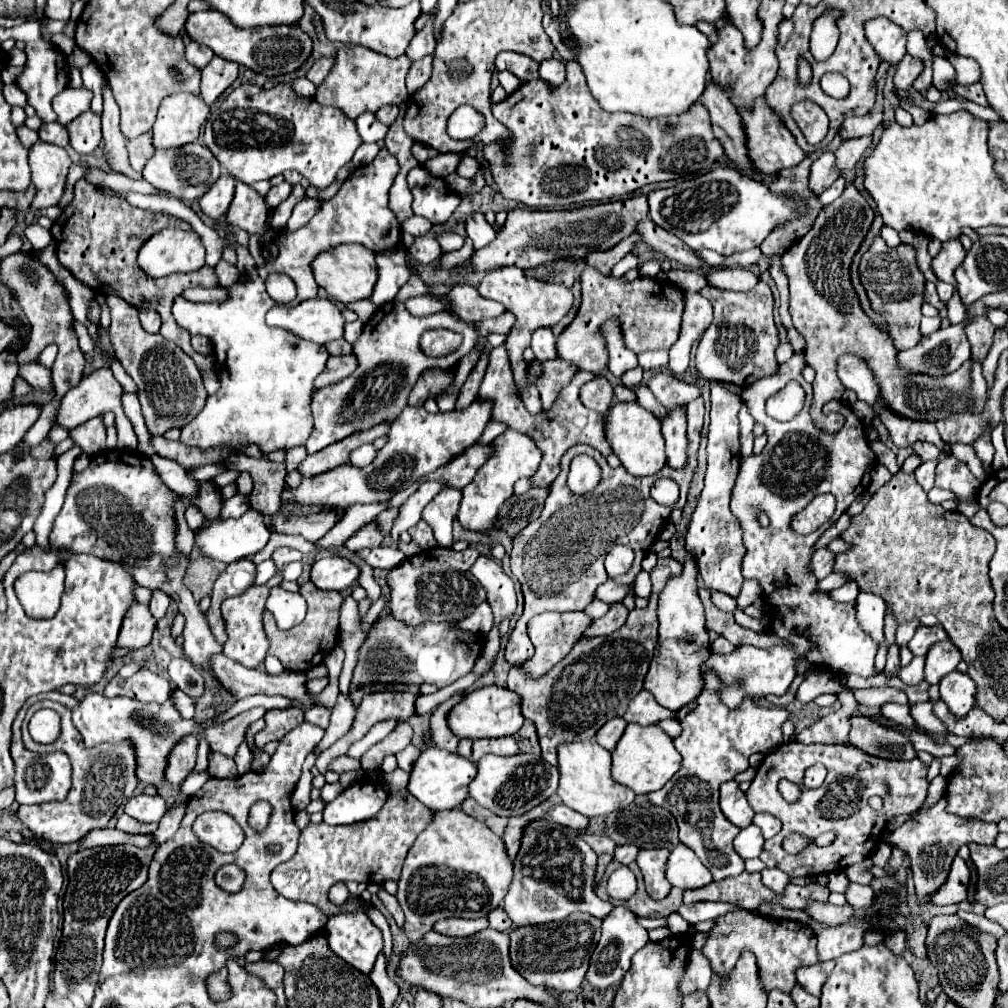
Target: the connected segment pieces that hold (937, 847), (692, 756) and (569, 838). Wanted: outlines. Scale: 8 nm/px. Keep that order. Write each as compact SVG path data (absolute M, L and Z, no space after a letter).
M942 796L934 806L918 810L916 814L910 814L910 818L896 828L894 832L888 832L882 836L884 842L888 842L894 848L902 848L912 860L912 876L916 884L916 894L920 900L926 900L930 890L940 888L948 876L950 864L962 844L994 845L998 836L998 824L984 822L978 818L960 818L956 814L946 812L946 796Z
M708 672L706 680L708 686L698 696L698 706L680 720L682 734L674 738L674 746L682 754L682 768L664 788L648 794L648 798L676 816L680 842L696 852L702 864L712 872L714 880L722 880L744 872L744 860L732 848L732 840L740 830L722 814L718 806L718 788L738 772L744 772L748 768L748 758L754 752L772 752L782 744L780 726L788 720L790 712L786 708L756 706L748 698L738 710L728 710L722 700L718 700L718 688L722 686L714 680L714 672Z
M536 820L524 830L520 852L514 860L514 880L504 910L514 928L558 922L574 912L588 912L598 918L610 914L612 904L600 900L592 890L596 874L596 852L580 838L578 832L552 820Z

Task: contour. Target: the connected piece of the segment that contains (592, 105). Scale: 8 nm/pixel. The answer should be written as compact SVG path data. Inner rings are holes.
M574 60L568 64L568 76L560 86L550 88L548 82L530 80L524 82L506 100L492 104L492 116L510 128L516 136L516 146L508 156L508 164L500 166L500 148L496 144L484 144L482 154L492 172L498 192L508 198L526 204L536 210L562 210L578 208L584 202L608 202L626 198L638 192L646 184L668 182L700 170L710 170L718 156L724 154L722 144L716 140L710 128L710 116L700 102L694 102L680 116L666 118L642 118L636 114L608 114L600 108L588 90L582 66Z

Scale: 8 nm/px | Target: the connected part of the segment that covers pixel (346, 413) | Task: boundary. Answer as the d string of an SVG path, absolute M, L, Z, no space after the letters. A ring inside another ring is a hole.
M386 302L378 306L376 314L364 324L364 330L360 338L354 342L354 354L358 358L358 368L342 382L314 390L312 396L312 418L314 428L310 432L310 438L306 440L308 454L314 454L338 440L344 440L356 432L370 430L382 422L394 422L400 412L406 408L406 400L418 382L418 376L424 370L440 368L450 370L458 364L462 356L466 356L480 338L486 338L492 332L508 334L514 326L516 318L512 312L504 312L498 318L488 318L480 322L466 322L456 316L450 316L446 312L432 314L432 316L412 316L404 302ZM432 328L448 328L458 334L462 334L462 346L444 358L428 358L422 354L418 340L422 332ZM360 344L360 346L358 346Z

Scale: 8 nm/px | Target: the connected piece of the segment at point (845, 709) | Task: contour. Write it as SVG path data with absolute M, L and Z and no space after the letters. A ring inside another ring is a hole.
M850 690L836 692L838 702L842 708L834 714L828 714L820 718L810 728L802 730L796 740L804 744L844 744L848 742L848 730L850 730L850 716L856 712L858 702L854 700L854 694Z

